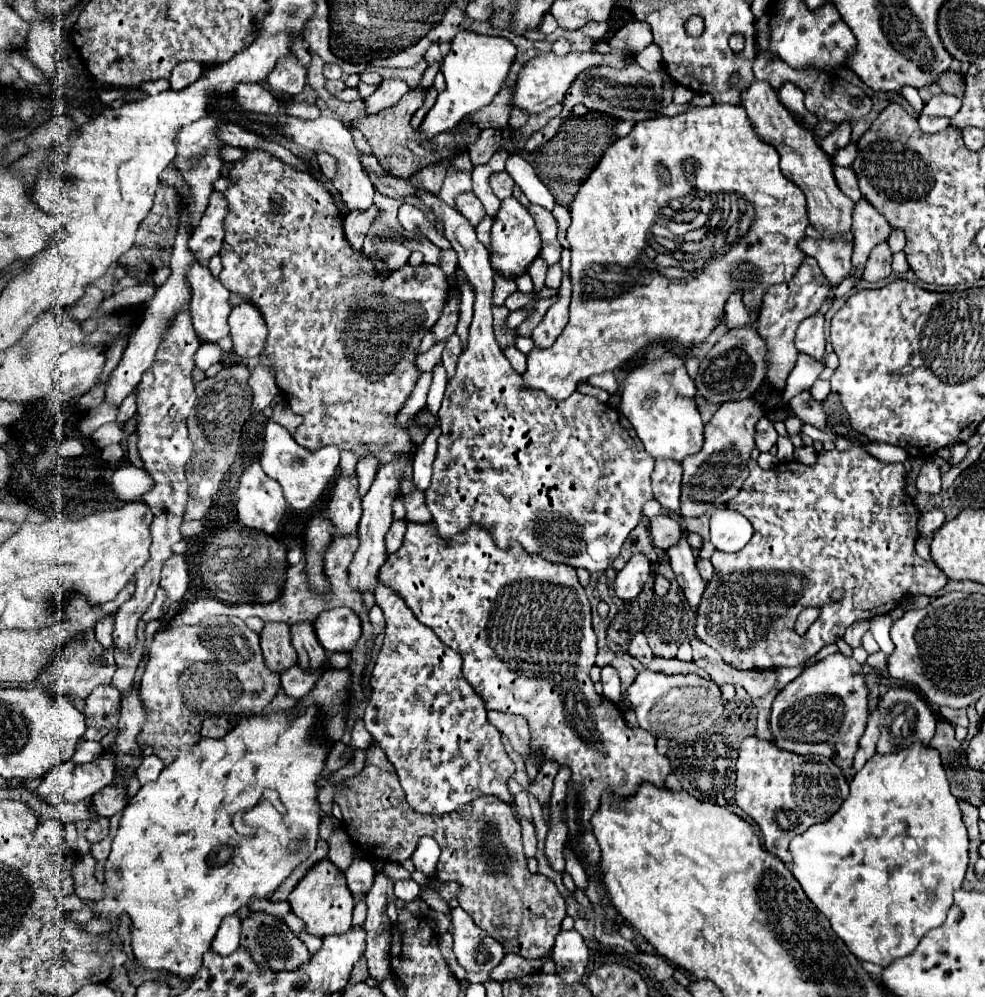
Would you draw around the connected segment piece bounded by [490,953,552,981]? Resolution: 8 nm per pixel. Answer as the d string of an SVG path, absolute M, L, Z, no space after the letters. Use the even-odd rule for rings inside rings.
M508 953L502 963L490 973L492 979L496 981L504 981L504 979L516 979L516 977L524 977L532 971L538 971L544 967L546 961L552 959L552 953L548 953L546 957L538 957L538 959L526 959L522 955L516 953Z

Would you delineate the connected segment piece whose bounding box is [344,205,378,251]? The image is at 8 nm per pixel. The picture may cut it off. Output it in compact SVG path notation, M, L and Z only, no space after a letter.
M376 205L368 207L366 213L360 213L360 211L350 211L346 217L344 217L344 233L346 233L346 239L350 241L350 245L354 249L362 249L362 243L364 243L364 237L366 233L370 231L374 219L378 215L378 209Z

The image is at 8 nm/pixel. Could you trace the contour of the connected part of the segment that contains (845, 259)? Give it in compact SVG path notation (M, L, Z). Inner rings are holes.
M806 236L800 243L800 249L814 257L822 269L822 273L828 277L830 285L838 285L852 269L852 241L846 237L832 237L832 239L815 239Z

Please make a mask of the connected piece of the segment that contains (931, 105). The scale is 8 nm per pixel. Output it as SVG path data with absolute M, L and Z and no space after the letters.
M938 93L934 95L928 103L924 103L922 113L926 115L944 115L944 117L954 117L960 111L962 99L952 95L952 93Z

